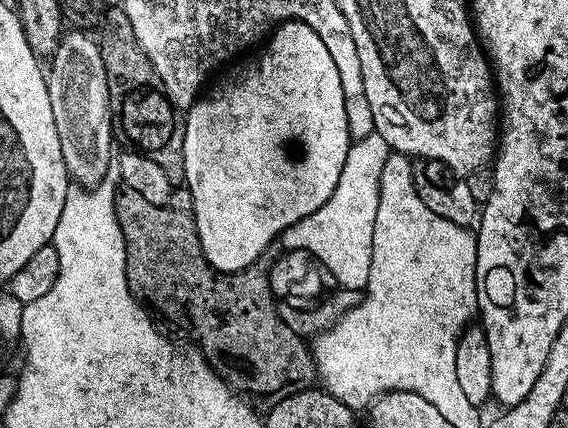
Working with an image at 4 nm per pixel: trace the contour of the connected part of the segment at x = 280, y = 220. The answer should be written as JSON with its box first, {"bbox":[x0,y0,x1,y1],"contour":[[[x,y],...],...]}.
{"bbox":[184,21,353,273],"contour":[[[286,21],[273,28],[267,38],[264,50],[257,57],[241,63],[232,69],[212,90],[196,98],[195,103],[186,111],[184,123],[184,185],[194,199],[194,219],[198,227],[198,239],[206,259],[218,273],[243,273],[255,261],[269,252],[268,244],[279,238],[291,225],[314,215],[338,187],[338,175],[346,167],[346,155],[350,151],[353,138],[350,135],[350,123],[346,121],[346,95],[342,93],[342,79],[338,76],[338,67],[334,67],[334,58],[326,51],[326,43],[304,21]]]}

